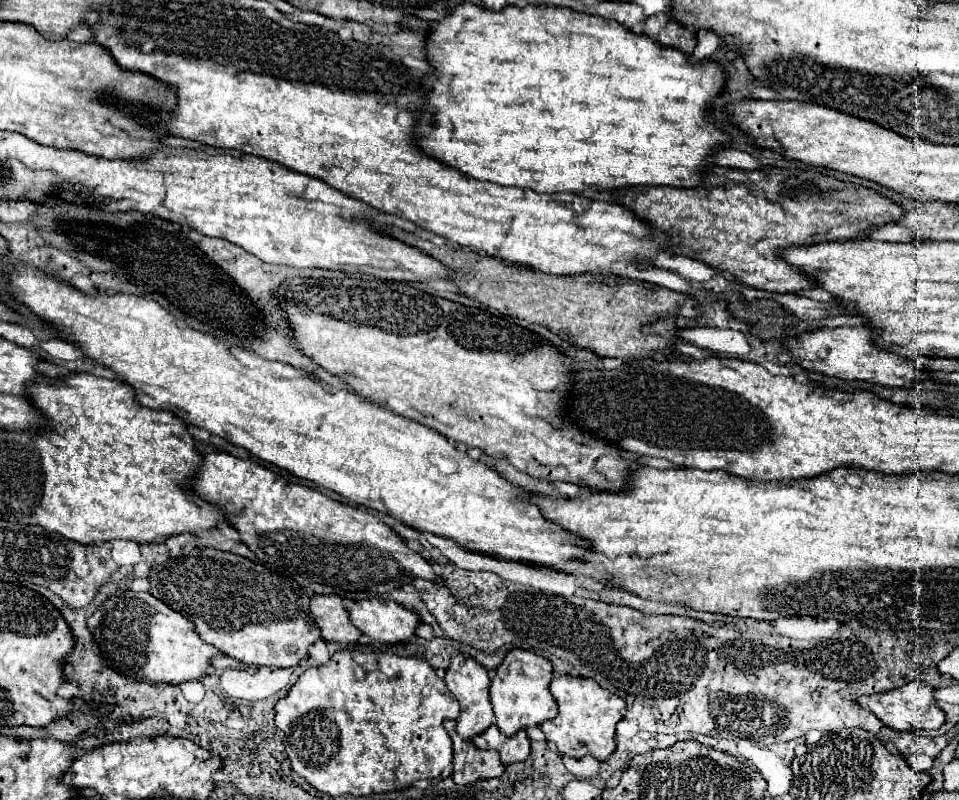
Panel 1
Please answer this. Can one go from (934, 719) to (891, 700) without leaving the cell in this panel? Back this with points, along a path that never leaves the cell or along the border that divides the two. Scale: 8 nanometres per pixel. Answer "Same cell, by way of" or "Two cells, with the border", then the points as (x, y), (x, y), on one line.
Same cell, by way of (911, 718), (899, 702)

